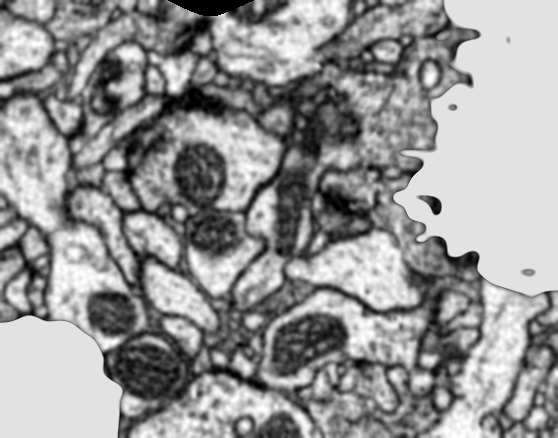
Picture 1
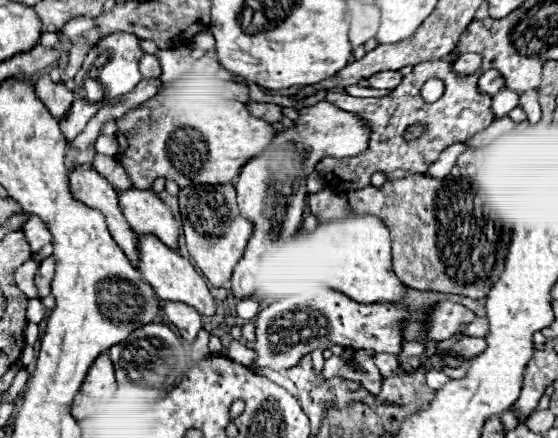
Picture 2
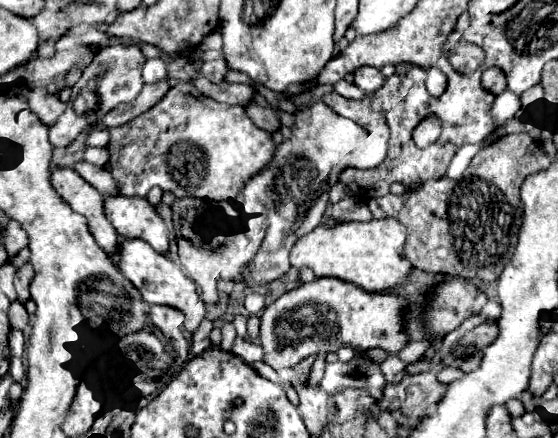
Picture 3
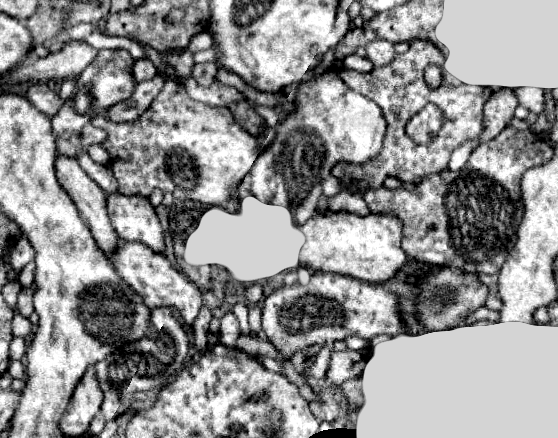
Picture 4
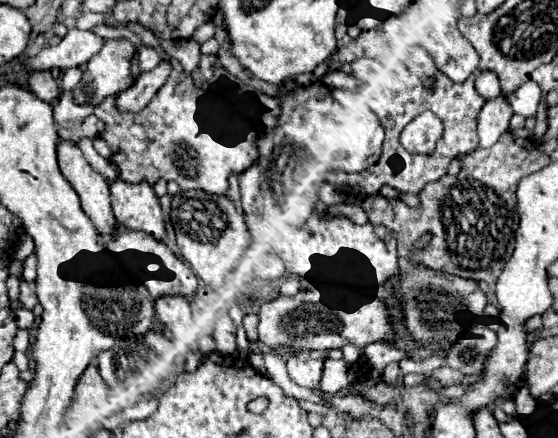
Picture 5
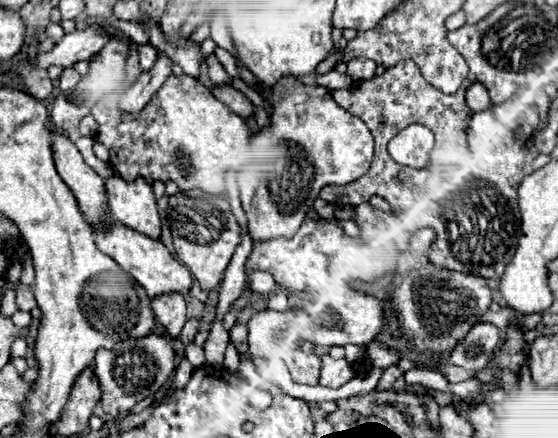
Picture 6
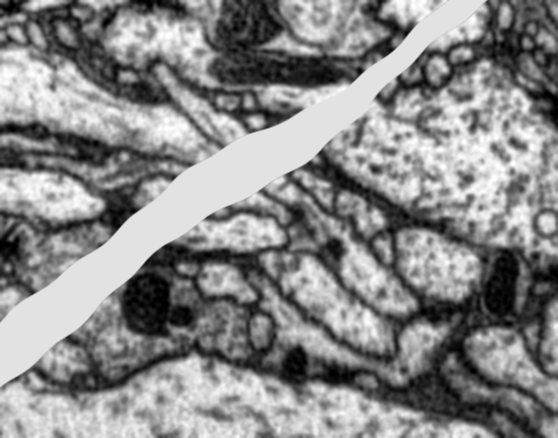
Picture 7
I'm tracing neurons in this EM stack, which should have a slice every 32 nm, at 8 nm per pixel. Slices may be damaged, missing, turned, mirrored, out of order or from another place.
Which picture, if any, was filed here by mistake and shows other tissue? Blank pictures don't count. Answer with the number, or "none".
7

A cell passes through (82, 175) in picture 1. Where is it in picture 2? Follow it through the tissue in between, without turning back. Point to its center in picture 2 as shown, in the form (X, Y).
(78, 158)

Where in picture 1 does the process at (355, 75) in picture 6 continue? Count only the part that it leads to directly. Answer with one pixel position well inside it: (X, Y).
(385, 51)

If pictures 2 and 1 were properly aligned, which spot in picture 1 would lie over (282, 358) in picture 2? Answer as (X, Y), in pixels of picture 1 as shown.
(294, 374)

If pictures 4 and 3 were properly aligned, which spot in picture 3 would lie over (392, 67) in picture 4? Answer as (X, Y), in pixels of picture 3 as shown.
(378, 91)

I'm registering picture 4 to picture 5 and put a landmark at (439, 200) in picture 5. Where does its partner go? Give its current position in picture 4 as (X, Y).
(443, 192)

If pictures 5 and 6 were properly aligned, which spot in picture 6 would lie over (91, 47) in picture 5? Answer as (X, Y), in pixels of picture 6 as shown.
(88, 49)

